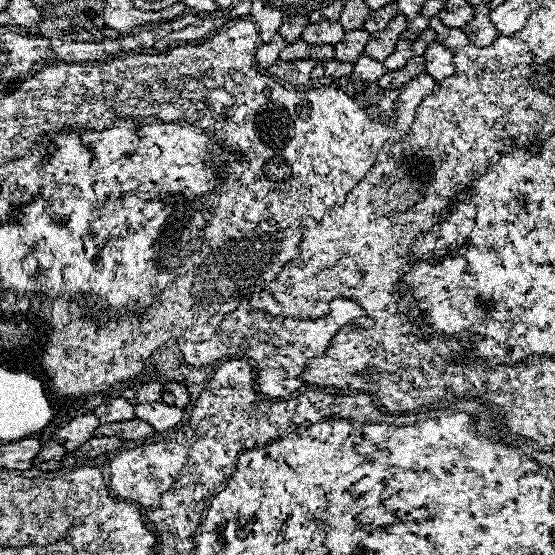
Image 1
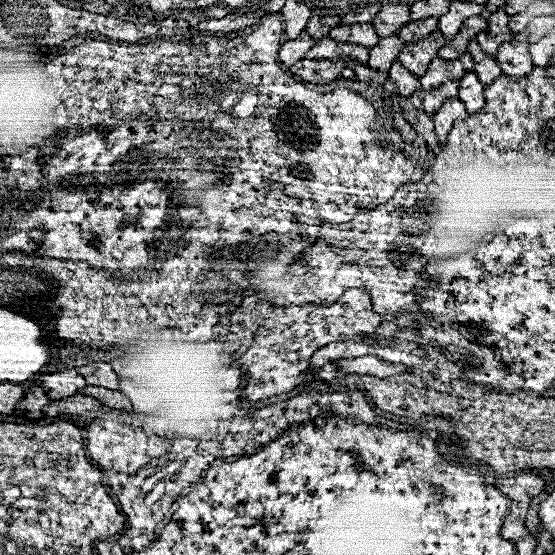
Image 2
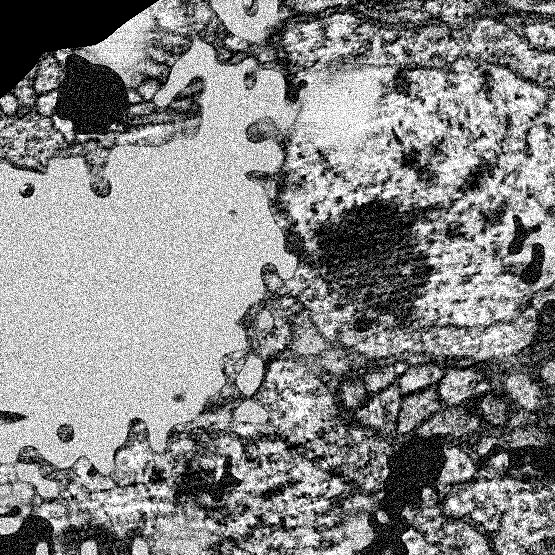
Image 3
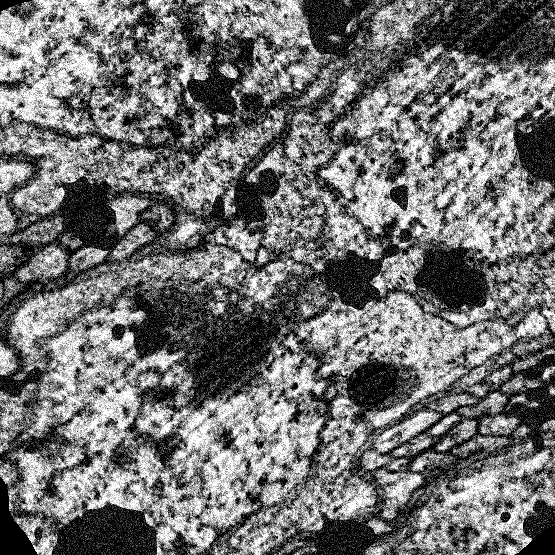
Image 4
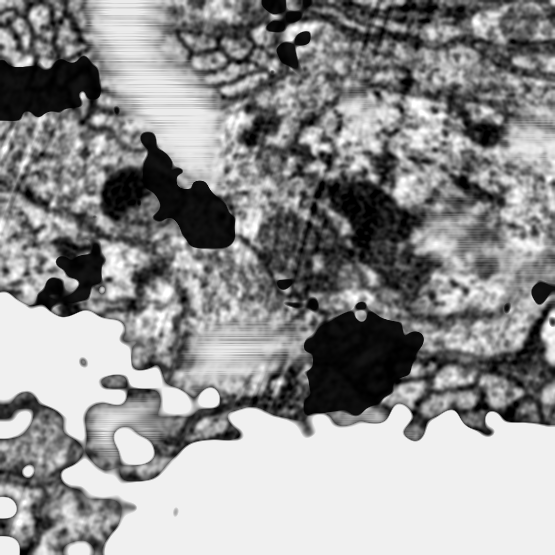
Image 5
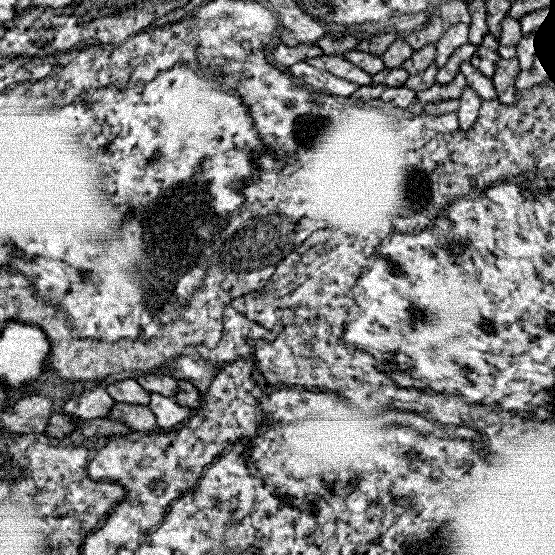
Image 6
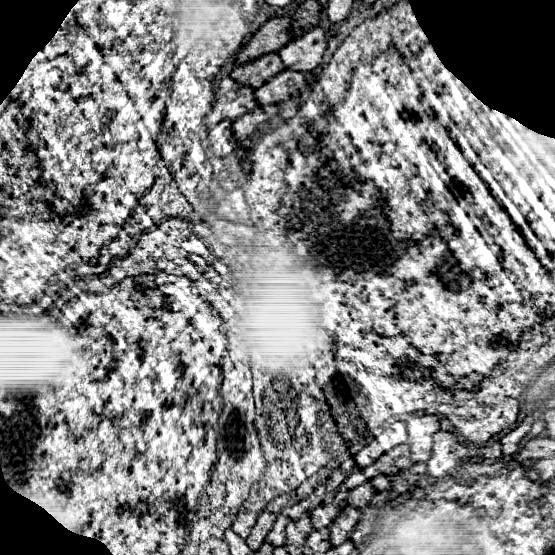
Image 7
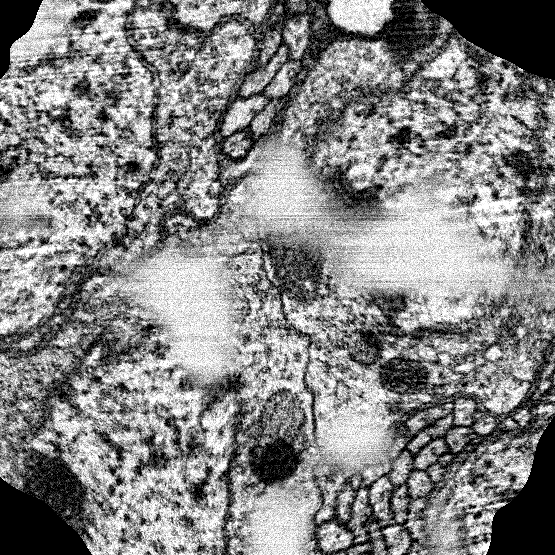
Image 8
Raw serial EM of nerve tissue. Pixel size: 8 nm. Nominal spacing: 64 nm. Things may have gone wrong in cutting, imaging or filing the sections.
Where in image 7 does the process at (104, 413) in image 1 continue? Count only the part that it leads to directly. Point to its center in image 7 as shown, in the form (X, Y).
(284, 84)

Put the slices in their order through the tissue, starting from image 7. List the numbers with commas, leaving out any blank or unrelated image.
7, 3, 4, 6, 5, 8, 1, 2

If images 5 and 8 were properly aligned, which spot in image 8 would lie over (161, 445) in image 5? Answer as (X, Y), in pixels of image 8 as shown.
(77, 284)

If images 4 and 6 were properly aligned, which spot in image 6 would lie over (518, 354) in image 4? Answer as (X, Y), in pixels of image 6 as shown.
(426, 111)

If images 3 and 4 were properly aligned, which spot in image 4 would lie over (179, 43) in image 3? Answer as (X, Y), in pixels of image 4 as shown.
(470, 460)

